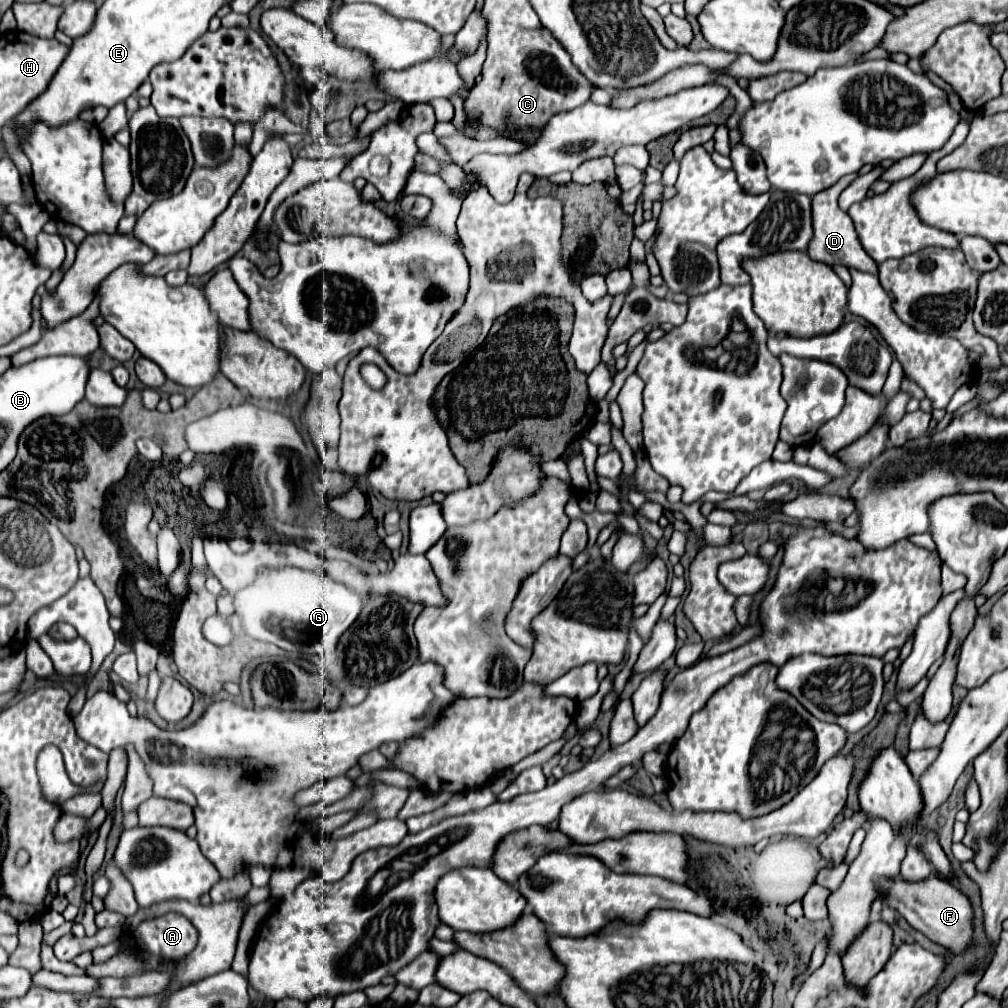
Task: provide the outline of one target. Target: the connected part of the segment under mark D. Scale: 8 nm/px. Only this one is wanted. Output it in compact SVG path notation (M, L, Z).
M851 173L847 177L841 177L835 185L831 185L831 189L825 189L823 193L815 193L811 197L811 213L813 213L813 237L809 241L809 255L815 261L823 261L827 265L831 263L841 263L845 267L855 267L867 273L875 275L875 261L871 261L871 257L867 257L867 253L863 253L863 247L859 245L859 237L855 233L855 225L851 225L851 219L847 217L845 211L839 209L837 199L841 195L841 191L855 179L857 175Z

